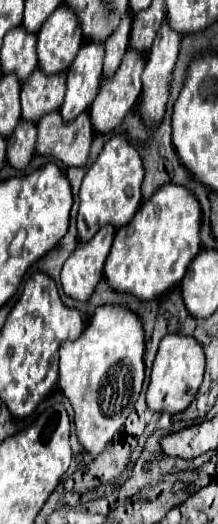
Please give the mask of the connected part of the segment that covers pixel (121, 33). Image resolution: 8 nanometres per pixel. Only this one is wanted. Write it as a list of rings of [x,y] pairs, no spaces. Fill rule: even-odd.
[[[130,16],[122,18],[118,30],[106,40],[106,56],[104,56],[104,70],[102,70],[102,78],[108,80],[112,78],[112,74],[118,70],[122,56],[128,50],[128,42],[130,42]]]

